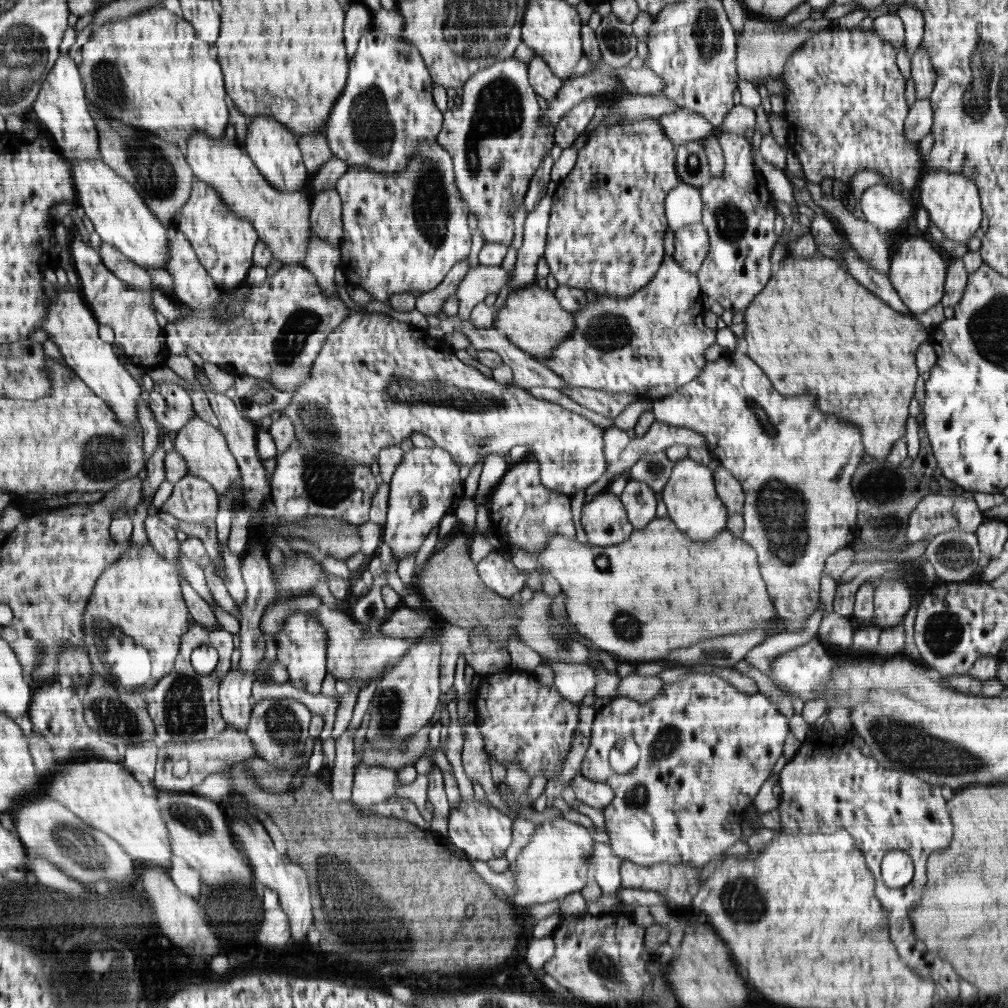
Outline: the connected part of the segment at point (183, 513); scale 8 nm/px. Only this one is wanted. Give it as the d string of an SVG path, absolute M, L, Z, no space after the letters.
M192 474L184 475L174 486L171 497L158 509L184 522L214 522L220 509L220 496L210 482Z

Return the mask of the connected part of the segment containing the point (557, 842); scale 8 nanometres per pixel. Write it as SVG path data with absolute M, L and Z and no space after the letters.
M562 817L535 827L530 840L517 855L514 867L516 894L512 897L514 908L529 908L551 900L562 900L572 892L588 886L588 872L592 868L594 837L582 823Z

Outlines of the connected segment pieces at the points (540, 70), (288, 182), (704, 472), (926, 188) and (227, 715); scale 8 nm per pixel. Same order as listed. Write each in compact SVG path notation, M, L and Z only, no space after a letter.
M534 55L527 66L530 66L529 78L532 80L538 96L546 101L555 100L557 94L564 88L564 80L549 66L545 59L538 55Z
M255 117L250 120L244 147L246 154L256 164L257 170L278 190L307 189L311 175L304 164L296 134L272 118Z
M689 456L674 462L672 476L662 490L662 500L667 506L667 516L696 542L712 540L727 530L728 508L717 493L713 472Z
M928 171L923 175L916 198L918 208L928 212L929 220L940 229L946 239L968 247L968 242L976 238L976 230L982 226L984 218L977 186L970 178L945 171Z
M240 666L231 667L222 678L218 690L221 716L227 726L232 726L242 732L248 728L252 708L255 705L251 693L255 677L252 674L244 674Z

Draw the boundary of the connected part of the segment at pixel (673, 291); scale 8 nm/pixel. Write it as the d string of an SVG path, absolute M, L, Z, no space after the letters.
M666 256L666 262L662 261L662 270L658 270L658 278L632 296L618 298L617 295L596 293L596 301L588 302L584 310L574 312L577 329L572 336L558 344L548 358L534 356L534 359L558 373L572 388L592 388L601 393L626 392L652 401L669 397L701 376L702 370L706 368L702 352L716 340L716 332L705 324L698 279L692 276L692 272L680 268L677 259Z

